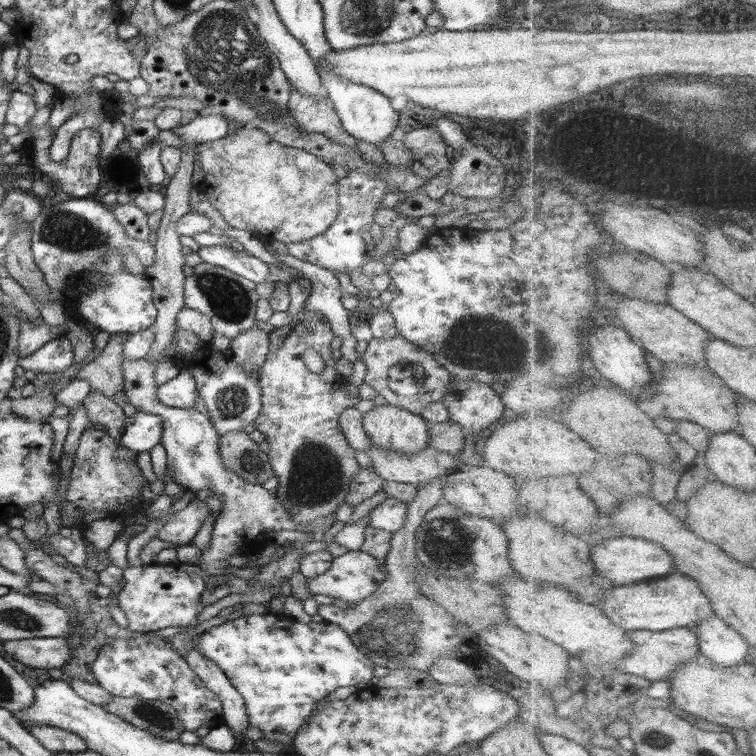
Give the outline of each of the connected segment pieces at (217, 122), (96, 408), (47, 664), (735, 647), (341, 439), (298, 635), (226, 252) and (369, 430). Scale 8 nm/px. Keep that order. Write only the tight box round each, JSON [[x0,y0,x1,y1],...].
[[174,111,230,145],[82,393,127,444],[2,637,72,668],[691,613,751,667],[255,311,361,524],[194,612,375,746],[197,246,270,282],[363,406,428,454]]

